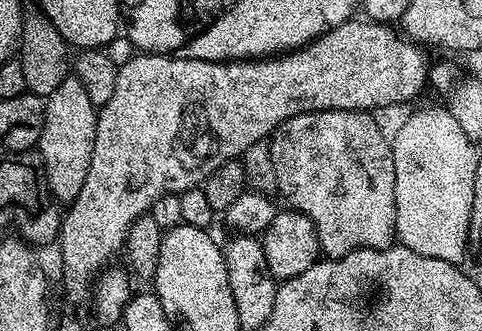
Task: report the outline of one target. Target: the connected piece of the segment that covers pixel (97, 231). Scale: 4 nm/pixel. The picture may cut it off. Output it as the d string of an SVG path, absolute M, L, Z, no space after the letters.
M353 19L343 21L333 29L325 29L320 37L315 37L308 45L301 45L299 49L290 49L286 53L249 59L247 61L207 61L206 59L190 59L189 57L173 57L166 53L142 53L137 52L127 62L118 68L118 79L114 79L114 95L104 105L99 106L96 115L96 134L94 135L94 155L90 155L90 171L86 171L86 183L82 183L82 191L78 191L78 199L74 199L67 206L60 222L60 265L64 268L64 293L72 305L80 305L84 300L89 300L93 292L96 278L104 272L105 268L113 264L117 256L121 256L124 240L128 232L138 218L145 216L151 210L152 204L162 195L167 193L181 194L190 188L203 186L205 179L222 163L243 158L244 153L254 144L271 138L272 133L286 119L303 113L314 111L330 111L331 109L355 109L357 111L377 111L376 109L388 109L391 105L404 105L412 101L428 85L428 71L430 60L423 48L415 41L408 40L401 35L392 25L384 25L380 21L367 19Z

